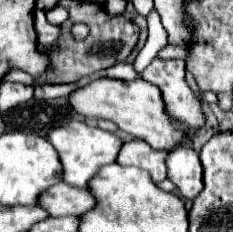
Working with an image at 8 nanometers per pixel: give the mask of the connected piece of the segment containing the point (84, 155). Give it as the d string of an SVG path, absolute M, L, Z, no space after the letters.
M72 121L66 123L62 127L56 127L50 135L48 135L50 143L56 147L60 161L62 161L62 181L66 181L68 185L76 185L86 189L90 179L100 171L100 167L110 165L116 161L120 147L124 145L120 137L116 137L114 133L102 131L86 121Z

